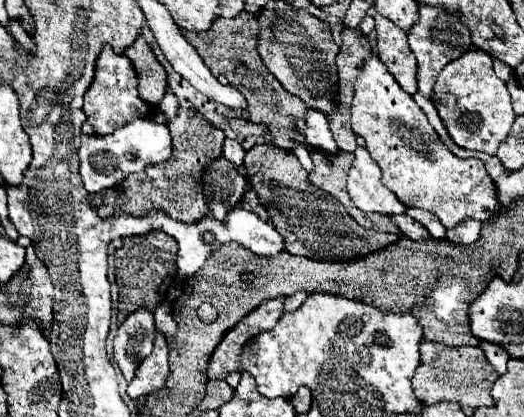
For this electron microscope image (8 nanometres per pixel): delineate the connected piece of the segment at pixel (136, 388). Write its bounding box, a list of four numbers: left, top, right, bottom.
[128,332,168,398]

